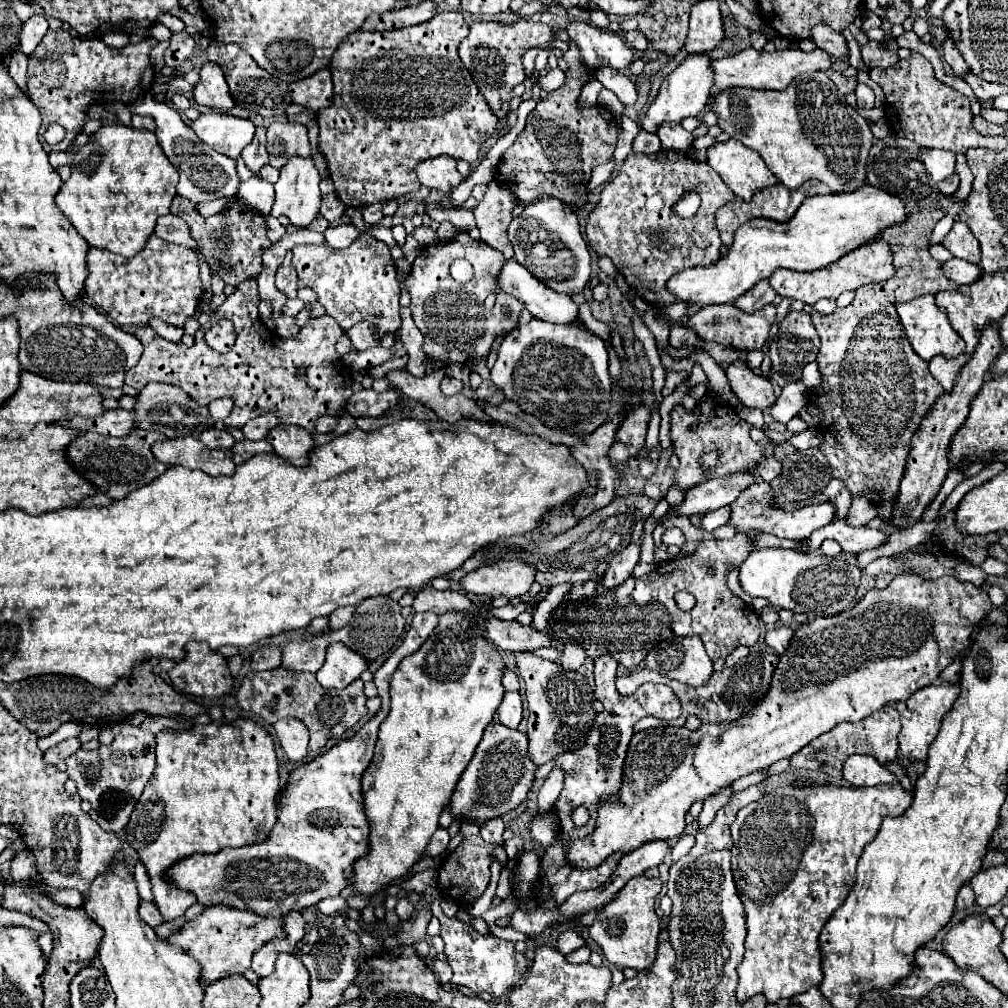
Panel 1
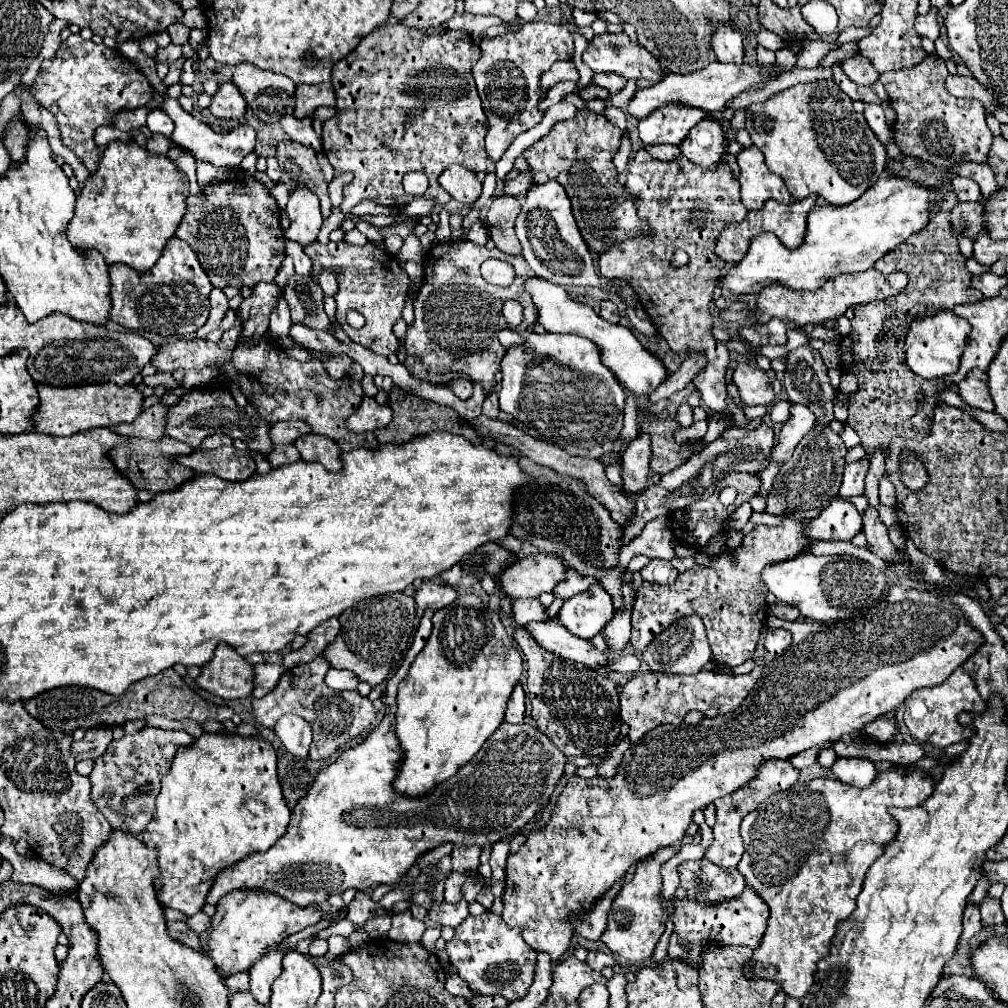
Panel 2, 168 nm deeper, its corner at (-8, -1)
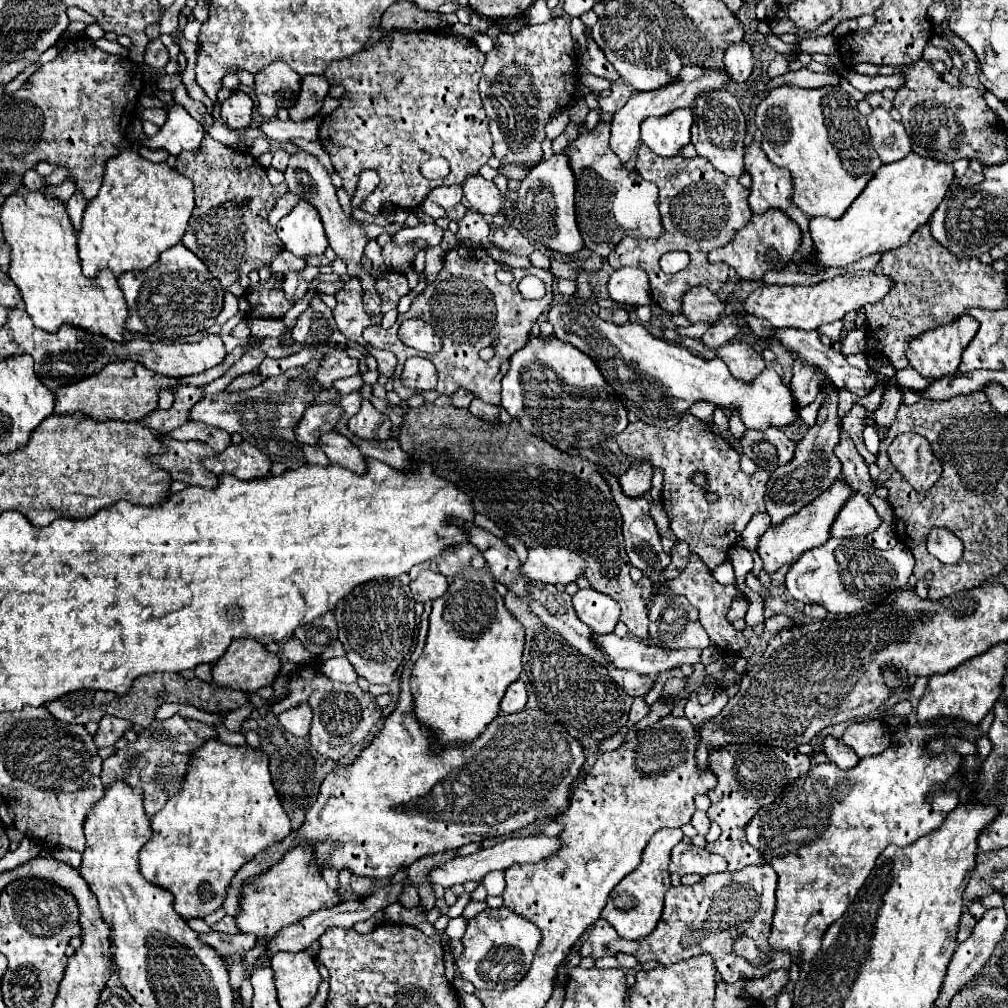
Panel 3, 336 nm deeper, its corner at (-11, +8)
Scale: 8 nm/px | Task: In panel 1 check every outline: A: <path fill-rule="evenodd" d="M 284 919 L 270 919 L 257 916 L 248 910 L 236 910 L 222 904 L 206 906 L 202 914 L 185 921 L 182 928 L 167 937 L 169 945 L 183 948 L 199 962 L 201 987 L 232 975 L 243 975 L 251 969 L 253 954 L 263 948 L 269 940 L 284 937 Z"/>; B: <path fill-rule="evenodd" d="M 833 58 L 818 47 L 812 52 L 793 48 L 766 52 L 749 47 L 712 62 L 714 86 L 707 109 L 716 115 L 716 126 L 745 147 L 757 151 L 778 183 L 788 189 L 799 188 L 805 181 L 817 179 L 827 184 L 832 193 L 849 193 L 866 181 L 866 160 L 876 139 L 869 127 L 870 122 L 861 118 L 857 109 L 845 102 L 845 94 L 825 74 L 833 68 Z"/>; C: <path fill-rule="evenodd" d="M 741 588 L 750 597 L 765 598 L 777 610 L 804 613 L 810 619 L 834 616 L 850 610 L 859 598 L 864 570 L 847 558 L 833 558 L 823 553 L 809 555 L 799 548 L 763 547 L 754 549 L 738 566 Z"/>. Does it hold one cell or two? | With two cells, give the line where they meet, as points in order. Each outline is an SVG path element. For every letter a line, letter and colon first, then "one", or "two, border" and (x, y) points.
A: one
B: two, border (824, 72), (821, 70), (803, 72), (780, 90), (730, 86), (712, 95)
C: one

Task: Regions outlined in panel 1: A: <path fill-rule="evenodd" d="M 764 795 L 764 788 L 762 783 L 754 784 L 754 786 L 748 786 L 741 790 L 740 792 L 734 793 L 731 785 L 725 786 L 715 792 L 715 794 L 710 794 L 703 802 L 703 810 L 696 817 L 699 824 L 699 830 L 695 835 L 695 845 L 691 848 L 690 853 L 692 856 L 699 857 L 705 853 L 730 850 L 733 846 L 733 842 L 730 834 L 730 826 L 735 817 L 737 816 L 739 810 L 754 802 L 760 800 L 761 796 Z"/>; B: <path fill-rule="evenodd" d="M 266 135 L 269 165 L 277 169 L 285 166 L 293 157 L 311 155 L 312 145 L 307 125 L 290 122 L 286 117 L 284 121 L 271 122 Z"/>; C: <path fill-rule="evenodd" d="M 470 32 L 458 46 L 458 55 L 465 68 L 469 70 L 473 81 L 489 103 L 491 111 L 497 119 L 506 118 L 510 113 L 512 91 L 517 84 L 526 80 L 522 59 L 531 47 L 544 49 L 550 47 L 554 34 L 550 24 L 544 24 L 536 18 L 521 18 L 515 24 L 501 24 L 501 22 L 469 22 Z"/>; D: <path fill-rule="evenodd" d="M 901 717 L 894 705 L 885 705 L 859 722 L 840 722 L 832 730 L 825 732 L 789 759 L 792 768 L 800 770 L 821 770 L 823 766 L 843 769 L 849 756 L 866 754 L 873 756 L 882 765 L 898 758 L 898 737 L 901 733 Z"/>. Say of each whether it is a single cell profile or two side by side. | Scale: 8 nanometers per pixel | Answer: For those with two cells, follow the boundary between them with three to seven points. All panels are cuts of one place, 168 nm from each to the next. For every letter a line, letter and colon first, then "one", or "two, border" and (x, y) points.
A: two, border (733, 792), (730, 798), (716, 812), (712, 820), (700, 828)
B: one
C: one
D: one

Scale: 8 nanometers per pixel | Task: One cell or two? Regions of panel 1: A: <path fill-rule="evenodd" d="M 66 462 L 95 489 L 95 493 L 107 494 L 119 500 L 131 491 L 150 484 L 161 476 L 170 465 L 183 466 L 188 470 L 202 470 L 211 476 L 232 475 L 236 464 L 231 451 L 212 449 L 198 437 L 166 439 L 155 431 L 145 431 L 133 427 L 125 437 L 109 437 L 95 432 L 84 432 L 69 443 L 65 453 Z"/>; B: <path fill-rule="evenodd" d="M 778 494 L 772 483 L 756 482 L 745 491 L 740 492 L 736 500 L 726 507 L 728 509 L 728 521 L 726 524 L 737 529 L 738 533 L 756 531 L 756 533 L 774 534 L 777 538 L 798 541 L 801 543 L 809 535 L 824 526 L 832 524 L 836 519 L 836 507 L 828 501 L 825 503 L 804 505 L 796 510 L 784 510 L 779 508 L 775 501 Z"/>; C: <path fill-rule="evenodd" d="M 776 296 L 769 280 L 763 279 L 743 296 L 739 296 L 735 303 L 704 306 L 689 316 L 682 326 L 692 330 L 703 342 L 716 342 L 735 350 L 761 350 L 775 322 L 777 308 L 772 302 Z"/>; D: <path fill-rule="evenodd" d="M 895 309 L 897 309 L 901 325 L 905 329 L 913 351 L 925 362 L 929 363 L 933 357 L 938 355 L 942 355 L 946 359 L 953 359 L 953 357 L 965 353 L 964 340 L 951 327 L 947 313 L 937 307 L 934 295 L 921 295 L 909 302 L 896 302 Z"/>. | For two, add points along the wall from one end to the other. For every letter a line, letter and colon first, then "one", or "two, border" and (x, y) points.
A: two, border (165, 440), (156, 442), (151, 447), (151, 451), (157, 459), (169, 465)
B: one
C: two, border (771, 303), (767, 303), (759, 309), (749, 312), (733, 305)
D: one

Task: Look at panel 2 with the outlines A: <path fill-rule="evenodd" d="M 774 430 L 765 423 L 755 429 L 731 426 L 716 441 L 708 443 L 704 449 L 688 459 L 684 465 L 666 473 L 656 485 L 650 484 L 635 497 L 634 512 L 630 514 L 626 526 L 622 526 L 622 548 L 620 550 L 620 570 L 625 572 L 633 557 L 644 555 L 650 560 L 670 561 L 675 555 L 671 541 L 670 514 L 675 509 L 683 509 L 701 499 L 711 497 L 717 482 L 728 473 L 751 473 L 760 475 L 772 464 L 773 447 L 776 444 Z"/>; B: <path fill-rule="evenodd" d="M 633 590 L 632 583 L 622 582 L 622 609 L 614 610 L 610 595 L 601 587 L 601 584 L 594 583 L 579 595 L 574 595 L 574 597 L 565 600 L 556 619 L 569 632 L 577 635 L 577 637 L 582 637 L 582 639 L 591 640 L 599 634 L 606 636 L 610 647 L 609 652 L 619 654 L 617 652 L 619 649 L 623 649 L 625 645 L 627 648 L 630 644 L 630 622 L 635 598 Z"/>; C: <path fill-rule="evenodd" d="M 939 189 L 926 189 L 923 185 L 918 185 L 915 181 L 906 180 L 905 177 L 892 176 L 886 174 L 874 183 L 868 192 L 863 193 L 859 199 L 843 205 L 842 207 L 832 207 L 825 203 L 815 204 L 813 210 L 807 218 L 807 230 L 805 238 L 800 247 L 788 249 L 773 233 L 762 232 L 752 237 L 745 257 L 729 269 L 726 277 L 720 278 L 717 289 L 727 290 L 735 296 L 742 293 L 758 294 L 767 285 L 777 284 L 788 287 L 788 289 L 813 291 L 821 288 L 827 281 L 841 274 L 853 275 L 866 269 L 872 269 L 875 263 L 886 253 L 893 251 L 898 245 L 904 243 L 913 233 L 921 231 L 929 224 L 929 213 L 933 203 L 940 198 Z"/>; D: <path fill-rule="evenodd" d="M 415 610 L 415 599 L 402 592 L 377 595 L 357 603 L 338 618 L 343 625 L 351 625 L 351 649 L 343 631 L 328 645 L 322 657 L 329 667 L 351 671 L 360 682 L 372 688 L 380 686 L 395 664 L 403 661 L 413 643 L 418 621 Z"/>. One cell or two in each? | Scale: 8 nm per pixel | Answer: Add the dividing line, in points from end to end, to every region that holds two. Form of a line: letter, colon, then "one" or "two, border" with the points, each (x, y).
A: two, border (668, 517), (666, 515), (655, 516), (638, 534), (622, 546)
B: two, border (614, 610), (612, 616), (601, 630), (602, 633)
C: one
D: one

